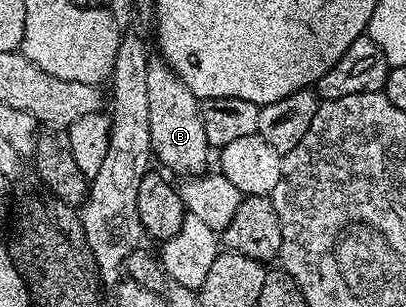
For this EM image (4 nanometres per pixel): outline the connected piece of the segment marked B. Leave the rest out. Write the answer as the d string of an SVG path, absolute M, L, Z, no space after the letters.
M160 57L150 58L147 65L147 105L151 108L151 145L156 162L158 159L180 177L202 174L211 154L207 133L203 133L202 104Z

